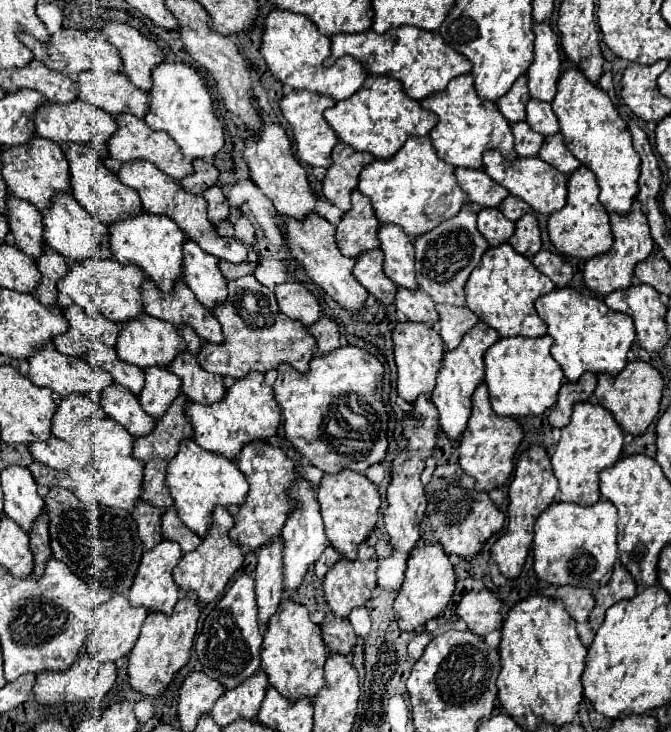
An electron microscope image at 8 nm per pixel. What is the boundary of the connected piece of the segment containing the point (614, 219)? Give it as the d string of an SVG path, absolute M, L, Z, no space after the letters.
M635 201L633 203L633 209L629 215L617 215L617 213L611 213L611 227L613 227L613 237L615 237L615 243L609 251L609 255L599 255L599 257L593 257L585 263L585 269L583 269L583 281L585 285L605 297L605 293L613 293L617 289L627 289L633 281L633 269L637 263L645 261L651 251L653 251L653 239L649 235L649 227L647 227L647 219L645 215L641 213L641 203Z

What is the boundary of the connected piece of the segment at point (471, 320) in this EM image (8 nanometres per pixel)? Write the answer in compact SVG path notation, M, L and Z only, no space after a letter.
M437 305L437 313L439 313L439 333L441 339L445 341L447 351L453 351L453 347L461 343L461 337L465 337L465 333L469 333L469 329L473 329L473 325L477 325L479 321L475 313L469 311L467 307Z

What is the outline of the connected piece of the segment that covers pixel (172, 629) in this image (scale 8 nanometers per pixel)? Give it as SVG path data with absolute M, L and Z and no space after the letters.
M185 595L181 601L177 601L175 609L171 615L163 615L163 613L151 613L139 633L139 639L135 643L135 647L129 653L129 687L143 693L143 695L151 695L151 697L159 697L163 695L171 681L175 679L175 675L189 663L191 659L191 647L193 647L193 639L195 639L195 631L197 631L197 621L199 621L199 605L195 595Z

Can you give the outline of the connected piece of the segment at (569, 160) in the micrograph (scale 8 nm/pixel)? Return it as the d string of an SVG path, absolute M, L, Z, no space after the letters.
M553 135L553 137L545 137L545 143L539 151L539 157L549 163L551 167L555 167L557 171L571 175L581 163L569 153L569 149L565 149L563 137L561 135Z

